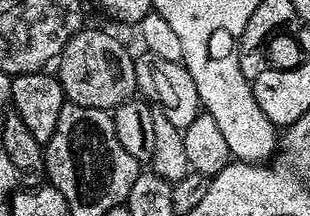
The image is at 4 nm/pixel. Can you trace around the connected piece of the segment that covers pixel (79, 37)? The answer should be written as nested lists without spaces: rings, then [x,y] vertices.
[[[81,28],[66,44],[58,59],[58,77],[64,85],[64,97],[67,101],[86,108],[112,112],[135,95],[132,93],[136,90],[138,66],[136,70],[131,52],[120,43],[121,39],[117,35],[107,29],[88,29]]]

